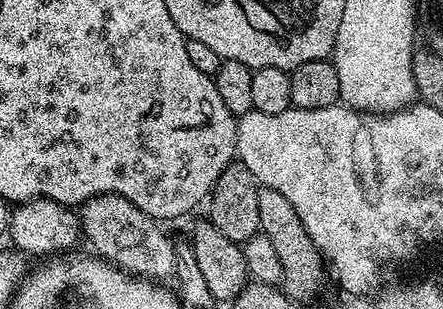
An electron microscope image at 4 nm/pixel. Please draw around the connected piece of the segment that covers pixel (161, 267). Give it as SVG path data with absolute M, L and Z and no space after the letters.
M115 193L96 195L80 206L80 220L85 240L94 244L93 252L125 273L159 283L169 282L169 277L175 276L178 267L176 245L166 238L162 230L165 228L154 218L144 215L136 203Z

